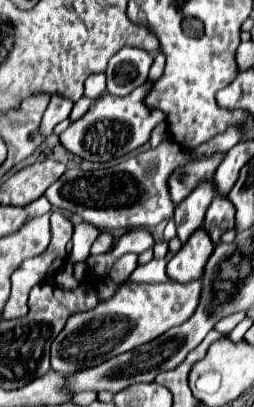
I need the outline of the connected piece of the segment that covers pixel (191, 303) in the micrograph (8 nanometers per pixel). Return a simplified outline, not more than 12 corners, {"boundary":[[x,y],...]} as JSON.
{"boundary":[[201,281],[129,283],[51,345],[63,375],[185,323]]}

